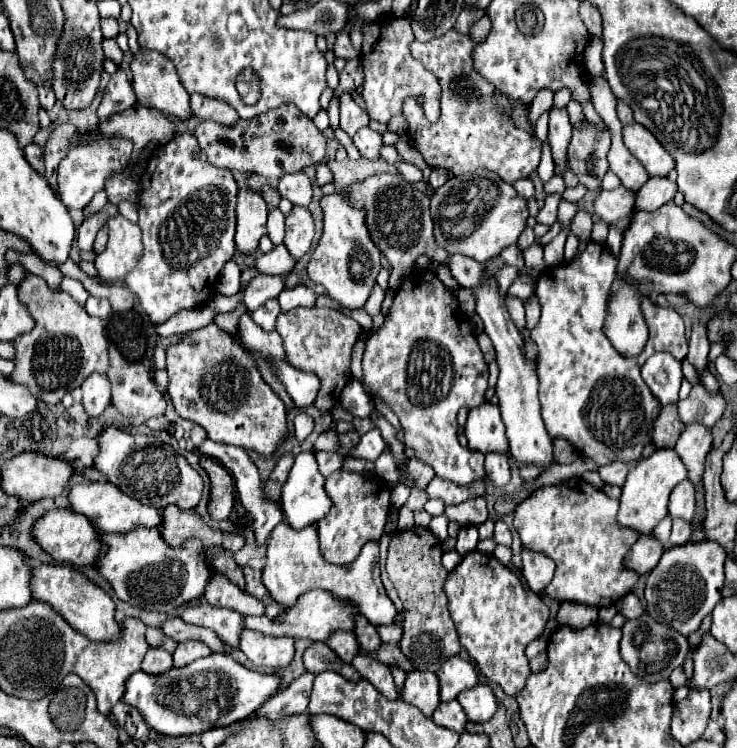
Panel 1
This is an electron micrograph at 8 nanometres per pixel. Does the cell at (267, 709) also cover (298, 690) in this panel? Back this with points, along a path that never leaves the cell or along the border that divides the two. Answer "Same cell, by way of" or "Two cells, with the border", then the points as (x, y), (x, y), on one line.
Same cell, by way of (282, 699)

